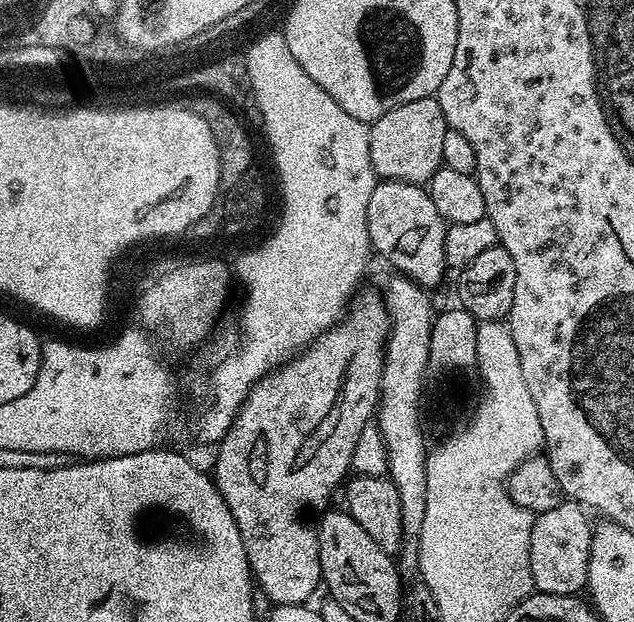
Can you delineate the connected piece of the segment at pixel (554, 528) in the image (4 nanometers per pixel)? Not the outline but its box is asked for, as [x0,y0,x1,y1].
[530,502,594,596]

